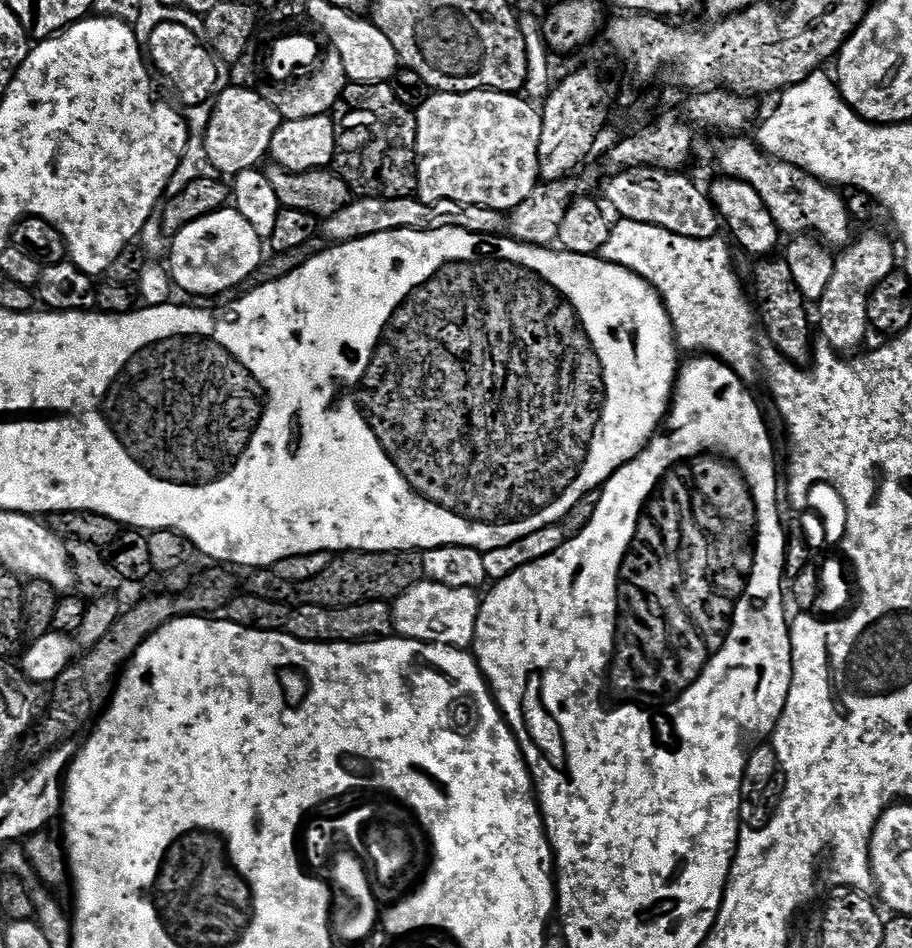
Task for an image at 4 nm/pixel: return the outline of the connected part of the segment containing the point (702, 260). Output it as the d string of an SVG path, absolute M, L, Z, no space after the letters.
M617 219L612 224L610 238L606 238L606 246L602 246L599 255L606 262L631 268L634 274L638 274L660 295L668 316L672 319L676 343L685 353L688 351L692 352L688 354L714 356L724 364L731 364L732 369L740 376L751 378L756 372L756 364L748 359L752 356L752 339L756 336L758 320L749 297L748 300L744 297L744 288L740 285L735 270L732 269L732 256L728 253L729 241L724 239L723 235L705 240L682 238L682 234L670 234L670 230L662 230L662 226Z

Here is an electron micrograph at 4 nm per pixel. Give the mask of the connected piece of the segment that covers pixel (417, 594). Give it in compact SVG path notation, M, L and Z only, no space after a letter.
M427 578L410 586L392 604L392 627L395 635L427 644L445 644L451 648L471 649L476 637L481 593L474 588L442 586Z

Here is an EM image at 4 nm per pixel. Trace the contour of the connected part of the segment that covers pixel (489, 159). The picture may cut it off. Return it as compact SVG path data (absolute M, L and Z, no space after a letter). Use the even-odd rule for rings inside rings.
M437 92L415 109L416 182L420 203L429 206L482 206L495 212L511 213L541 183L539 143L541 109L510 92Z

